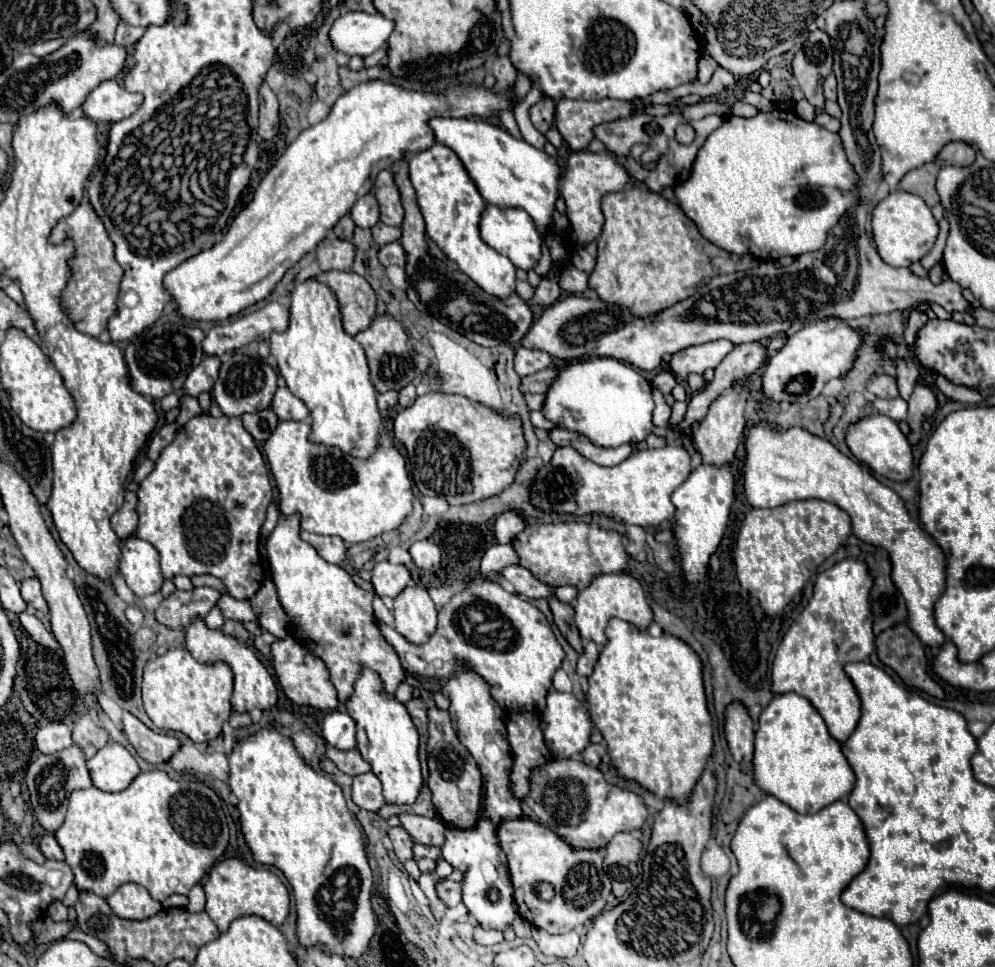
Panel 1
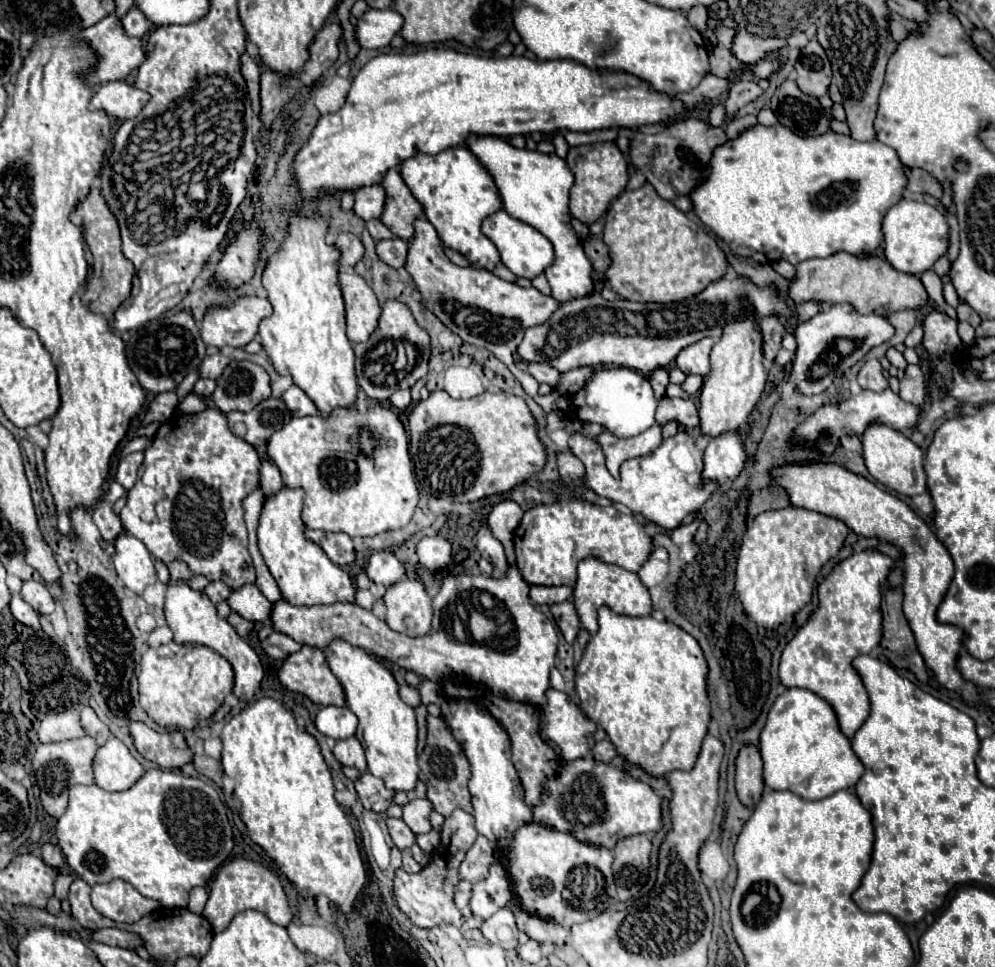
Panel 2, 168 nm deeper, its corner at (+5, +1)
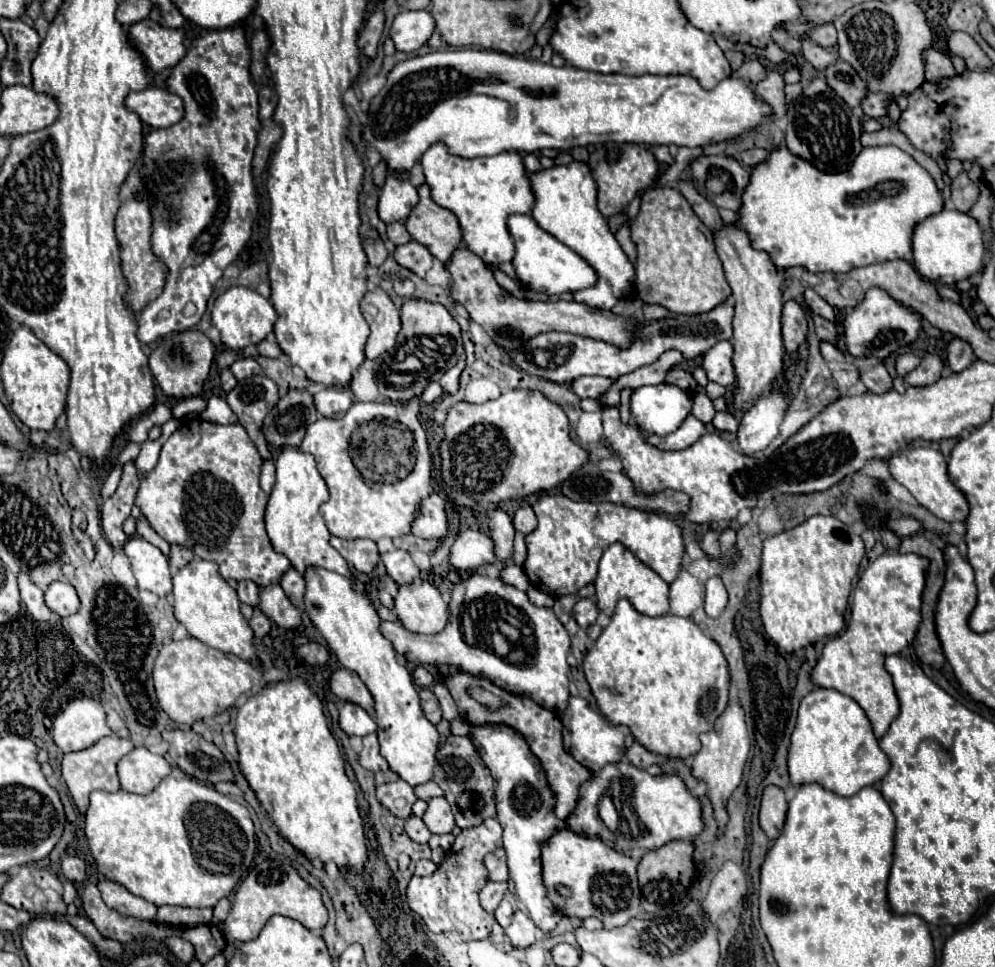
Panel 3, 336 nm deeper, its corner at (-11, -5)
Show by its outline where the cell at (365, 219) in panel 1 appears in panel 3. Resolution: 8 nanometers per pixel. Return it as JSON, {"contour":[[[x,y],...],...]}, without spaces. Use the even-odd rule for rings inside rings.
{"contour":[[[392,171],[386,177],[378,201],[378,215],[384,223],[408,219],[412,207],[418,203],[418,189],[410,181],[410,173]]]}

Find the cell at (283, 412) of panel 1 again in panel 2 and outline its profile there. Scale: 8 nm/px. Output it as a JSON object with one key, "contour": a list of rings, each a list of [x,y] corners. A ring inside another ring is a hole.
{"contour":[[[292,385],[288,391],[284,391],[282,399],[284,399],[284,403],[286,403],[286,407],[288,407],[288,411],[292,415],[300,415],[300,417],[304,417],[304,415],[318,415],[316,405],[296,385]]]}

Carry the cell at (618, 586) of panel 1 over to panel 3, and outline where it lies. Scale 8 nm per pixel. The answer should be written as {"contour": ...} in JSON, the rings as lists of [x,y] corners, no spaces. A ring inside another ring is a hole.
{"contour":[[[612,543],[602,559],[600,559],[600,567],[598,567],[598,577],[594,581],[596,585],[596,601],[600,611],[612,615],[614,607],[618,603],[618,599],[626,597],[630,599],[630,603],[634,605],[636,611],[650,615],[650,617],[660,617],[666,615],[670,611],[670,603],[668,603],[668,583],[664,579],[660,579],[660,575],[650,569],[648,565],[644,565],[628,547],[624,547],[622,543]]]}

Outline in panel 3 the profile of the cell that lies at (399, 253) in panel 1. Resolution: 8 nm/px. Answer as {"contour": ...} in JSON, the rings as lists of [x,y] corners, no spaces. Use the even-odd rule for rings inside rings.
{"contour":[[[410,241],[410,243],[406,243],[406,245],[396,247],[394,259],[396,259],[402,267],[414,271],[418,277],[424,277],[426,271],[432,267],[432,259],[434,259],[434,257],[432,257],[432,253],[430,253],[424,245],[420,245],[418,241]]]}

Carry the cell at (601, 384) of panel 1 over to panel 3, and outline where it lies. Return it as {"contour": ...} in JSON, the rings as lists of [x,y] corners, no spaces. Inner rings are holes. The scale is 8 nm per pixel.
{"contour":[[[670,383],[638,387],[630,399],[630,411],[646,433],[668,435],[690,415],[692,395]]]}

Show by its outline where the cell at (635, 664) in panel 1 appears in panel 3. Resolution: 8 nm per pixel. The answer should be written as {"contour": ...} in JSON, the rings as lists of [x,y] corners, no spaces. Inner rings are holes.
{"contour":[[[620,599],[612,621],[602,629],[594,647],[584,655],[582,669],[598,701],[600,711],[614,723],[630,727],[638,743],[658,755],[672,755],[686,759],[700,751],[698,735],[710,731],[714,721],[728,705],[730,673],[726,657],[716,641],[712,641],[692,619],[662,615],[648,617],[638,613],[628,599]]]}

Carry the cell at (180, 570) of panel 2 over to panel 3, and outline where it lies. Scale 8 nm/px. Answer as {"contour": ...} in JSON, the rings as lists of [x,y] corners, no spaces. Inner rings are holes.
{"contour":[[[170,545],[170,567],[182,569],[194,559],[194,553],[190,549],[184,549],[182,545]]]}

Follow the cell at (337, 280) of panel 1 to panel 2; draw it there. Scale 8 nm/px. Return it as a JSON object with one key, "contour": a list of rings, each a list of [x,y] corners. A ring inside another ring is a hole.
{"contour":[[[340,271],[338,279],[346,305],[348,339],[352,343],[362,343],[372,335],[372,331],[378,325],[378,317],[380,317],[378,299],[370,289],[370,285],[360,275]]]}

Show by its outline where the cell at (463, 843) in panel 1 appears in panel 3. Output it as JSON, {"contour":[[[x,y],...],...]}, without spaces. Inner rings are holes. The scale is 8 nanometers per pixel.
{"contour":[[[504,899],[504,901],[498,905],[498,909],[494,911],[496,921],[498,921],[504,929],[510,925],[510,921],[512,921],[512,913],[514,913],[514,909],[512,909],[512,905],[510,905],[508,899]]]}

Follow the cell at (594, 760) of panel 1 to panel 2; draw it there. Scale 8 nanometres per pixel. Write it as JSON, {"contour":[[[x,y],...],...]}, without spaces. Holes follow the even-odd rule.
{"contour":[[[604,739],[604,741],[600,741],[600,743],[594,745],[594,749],[592,749],[592,757],[594,757],[596,761],[610,763],[612,757],[616,757],[616,749],[614,749],[614,745],[612,745],[608,739]]]}

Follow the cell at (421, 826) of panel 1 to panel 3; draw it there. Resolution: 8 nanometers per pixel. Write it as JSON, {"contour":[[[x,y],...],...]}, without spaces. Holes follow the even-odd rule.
{"contour":[[[436,797],[436,799],[430,799],[428,801],[428,809],[426,813],[422,815],[426,827],[436,833],[436,835],[442,835],[442,833],[450,833],[454,829],[454,815],[450,811],[450,805],[444,797]]]}

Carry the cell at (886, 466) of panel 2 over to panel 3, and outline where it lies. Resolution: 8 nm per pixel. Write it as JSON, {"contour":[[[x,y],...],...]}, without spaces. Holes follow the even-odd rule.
{"contour":[[[918,447],[918,449],[906,451],[906,453],[894,455],[888,463],[890,463],[890,475],[900,485],[904,485],[914,495],[914,499],[920,505],[924,505],[930,513],[934,513],[936,517],[940,517],[948,523],[966,521],[970,505],[968,505],[964,493],[948,479],[948,461],[940,451],[934,451],[930,447]]]}

